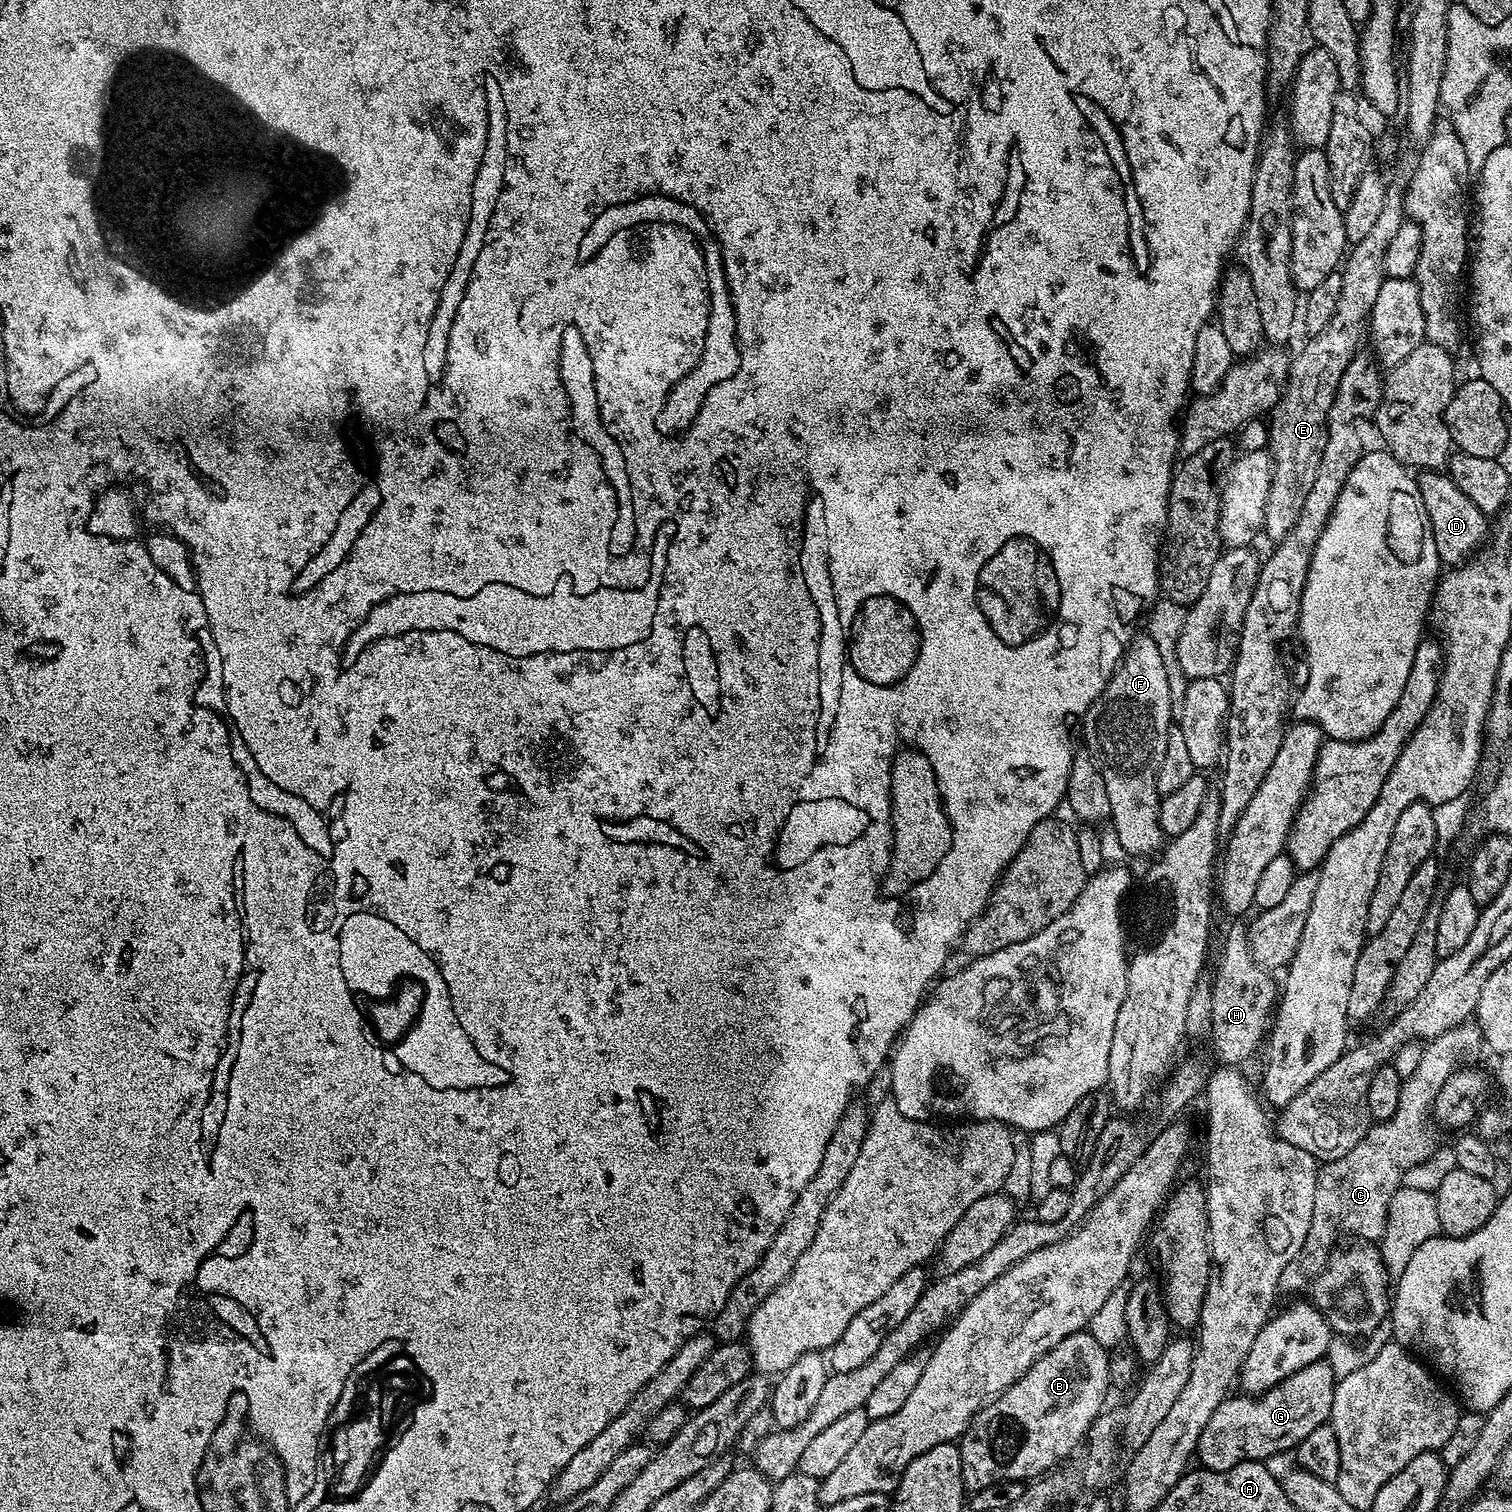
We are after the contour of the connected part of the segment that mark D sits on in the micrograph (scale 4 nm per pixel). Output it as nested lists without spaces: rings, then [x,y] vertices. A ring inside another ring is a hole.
[[[1424,470],[1415,477],[1430,526],[1434,530],[1434,542],[1438,546],[1438,558],[1441,565],[1459,566],[1469,559],[1485,543],[1490,532],[1489,517],[1458,486],[1451,476],[1440,470]]]

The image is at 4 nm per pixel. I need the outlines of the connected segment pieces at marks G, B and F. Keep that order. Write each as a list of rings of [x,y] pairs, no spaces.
[[[1327,1359],[1316,1360],[1310,1366],[1290,1374],[1290,1378],[1278,1382],[1278,1386],[1274,1386],[1269,1392],[1261,1392],[1255,1398],[1248,1394],[1239,1394],[1240,1396],[1233,1395],[1223,1400],[1214,1410],[1214,1414],[1210,1414],[1210,1422],[1206,1422],[1196,1443],[1194,1456],[1197,1461],[1200,1459],[1199,1467],[1209,1472],[1225,1472],[1244,1460],[1268,1462],[1271,1461],[1271,1456],[1276,1456],[1287,1448],[1295,1449],[1312,1430],[1329,1423],[1337,1379]]]
[[[1086,1330],[1075,1332],[1058,1346],[1054,1346],[1045,1355],[1040,1356],[995,1400],[984,1405],[973,1418],[968,1429],[960,1437],[958,1443],[962,1454],[962,1478],[968,1490],[985,1488],[997,1484],[999,1480],[1031,1481],[1043,1477],[1064,1460],[1088,1434],[1088,1428],[1095,1422],[1105,1407],[1104,1395],[1110,1392],[1108,1382],[1108,1352]]]
[[[1147,634],[1133,635],[1129,639],[1124,657],[1114,670],[1104,693],[1090,706],[1082,718],[1084,736],[1088,739],[1087,751],[1091,752],[1100,767],[1102,782],[1106,782],[1106,798],[1110,798],[1110,824],[1116,827],[1116,840],[1124,852],[1132,856],[1148,856],[1159,853],[1166,837],[1160,829],[1158,810],[1161,795],[1156,789],[1158,766],[1166,754],[1168,731],[1174,726],[1174,697],[1170,694],[1170,682],[1166,678],[1166,666],[1154,646],[1154,638]]]

